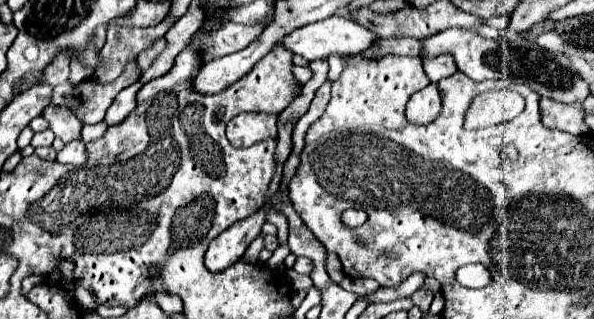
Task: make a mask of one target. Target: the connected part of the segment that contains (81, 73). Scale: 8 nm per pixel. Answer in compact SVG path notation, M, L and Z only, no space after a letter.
M73 58L70 64L70 82L72 84L78 84L84 81L88 76L92 76L94 74L94 69L91 67L86 67L83 63L81 63L78 59Z

